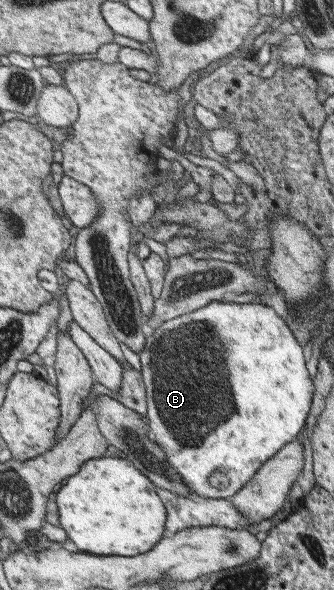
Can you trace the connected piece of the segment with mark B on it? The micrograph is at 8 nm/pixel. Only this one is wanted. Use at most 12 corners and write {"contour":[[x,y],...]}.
{"contour":[[213,301],[139,357],[201,499],[297,435],[313,387],[272,309]]}

